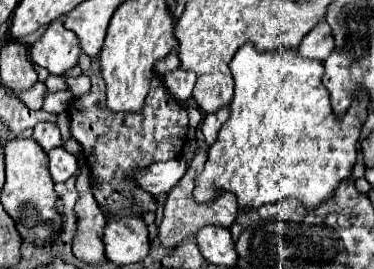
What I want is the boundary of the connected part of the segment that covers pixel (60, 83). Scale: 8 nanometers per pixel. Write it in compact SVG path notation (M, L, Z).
M49 75L49 77L45 79L45 87L47 87L47 95L49 95L49 93L61 91L61 89L67 89L67 81L65 81L65 77Z

